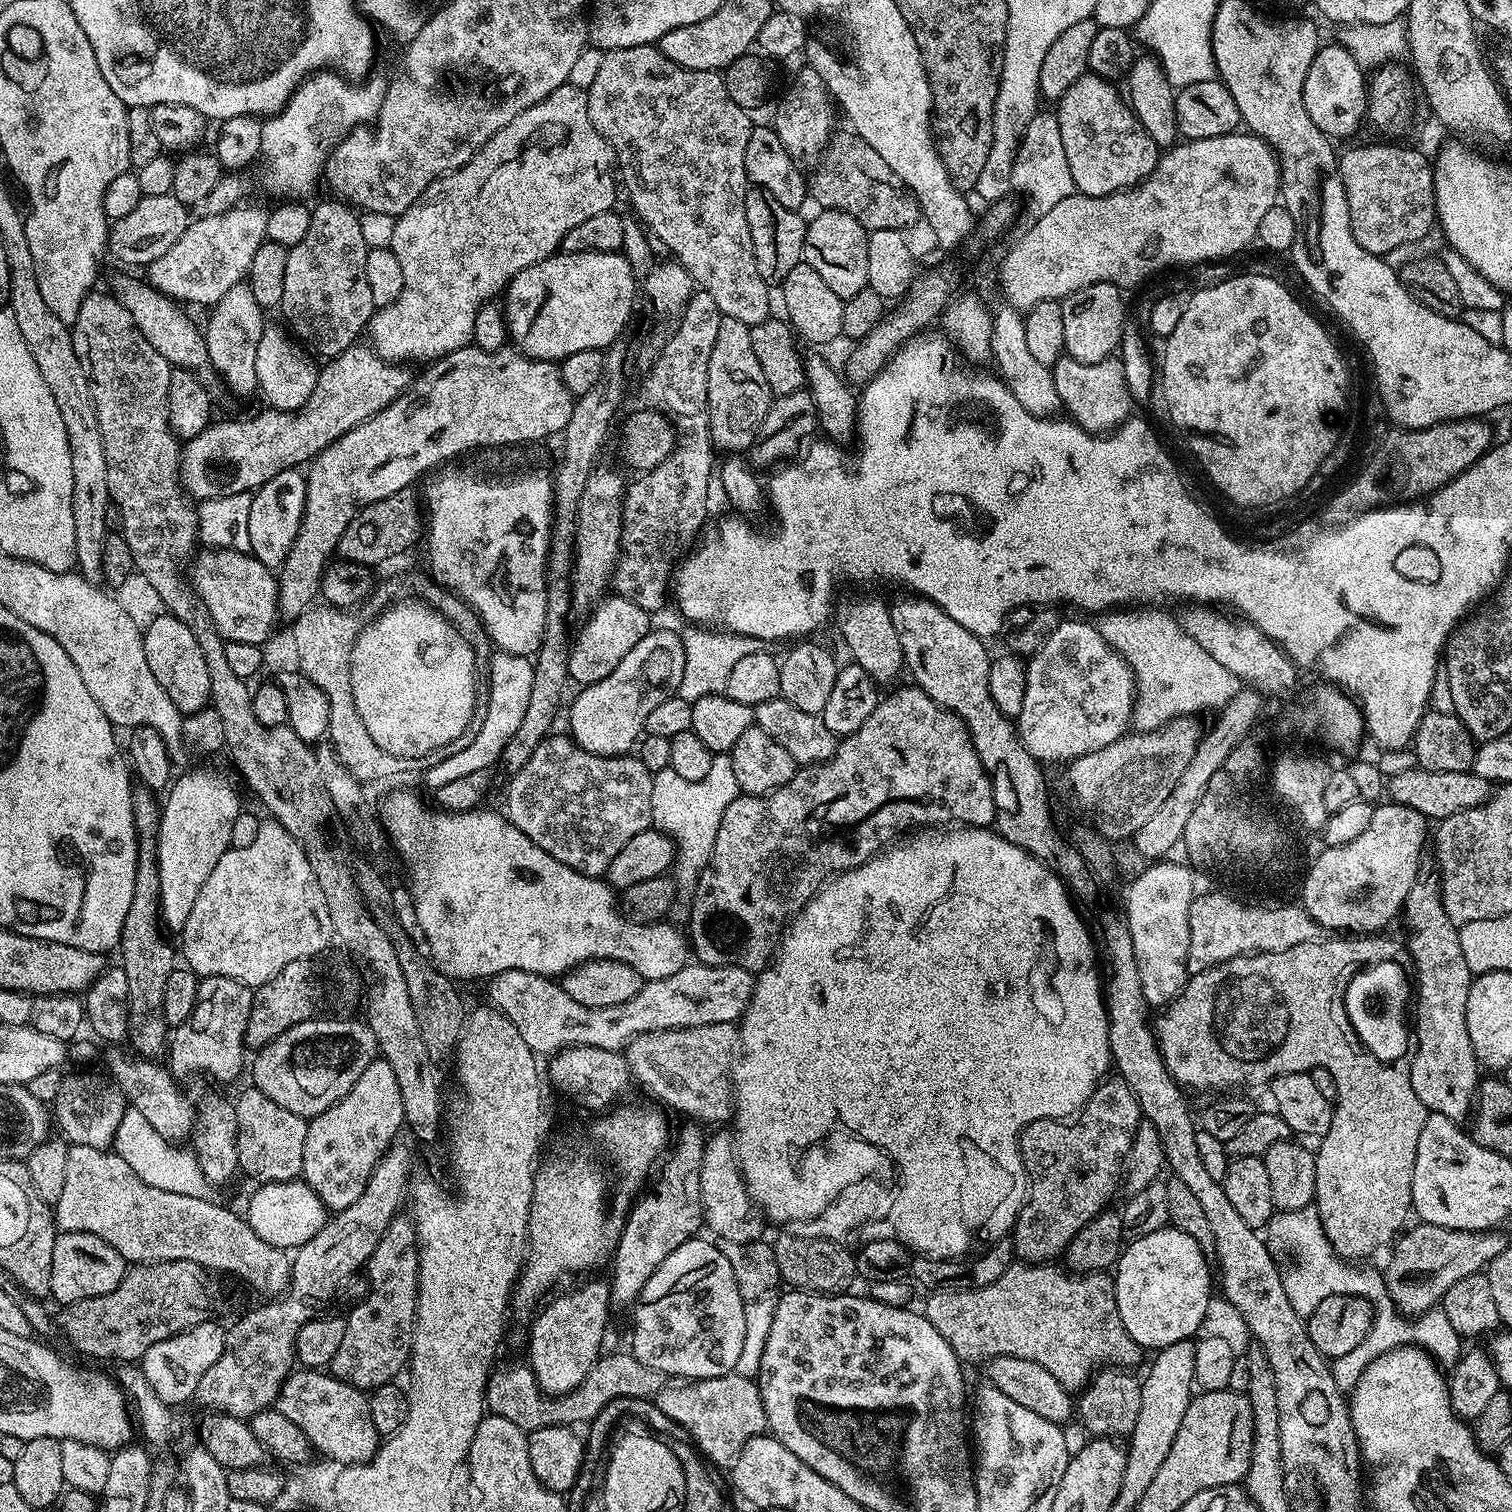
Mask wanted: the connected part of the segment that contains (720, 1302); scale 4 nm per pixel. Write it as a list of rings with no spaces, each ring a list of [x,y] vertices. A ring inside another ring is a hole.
[[[704,1239],[688,1240],[682,1246],[678,1246],[678,1250],[674,1250],[674,1254],[670,1254],[670,1258],[666,1258],[666,1262],[662,1262],[662,1266],[658,1266],[658,1270],[654,1270],[654,1274],[650,1274],[650,1282],[646,1282],[639,1300],[634,1305],[636,1321],[632,1324],[632,1345],[630,1345],[630,1351],[632,1355],[638,1358],[638,1362],[663,1372],[665,1377],[668,1378],[705,1380],[715,1376],[725,1376],[725,1374],[735,1369],[738,1362],[738,1354],[742,1351],[742,1342],[746,1342],[746,1314],[744,1313],[746,1302],[742,1298],[742,1294],[738,1294],[738,1282],[734,1282],[734,1270],[730,1270],[730,1262],[726,1262],[724,1255],[716,1249],[715,1243],[711,1239]]]

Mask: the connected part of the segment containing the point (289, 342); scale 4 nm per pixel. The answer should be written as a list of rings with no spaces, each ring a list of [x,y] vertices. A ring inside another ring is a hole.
[[[281,321],[278,322],[265,323],[258,348],[257,383],[275,411],[296,411],[312,396],[317,386],[320,364],[316,362],[317,357],[314,354],[313,357],[308,352],[310,350],[289,329],[287,331]]]

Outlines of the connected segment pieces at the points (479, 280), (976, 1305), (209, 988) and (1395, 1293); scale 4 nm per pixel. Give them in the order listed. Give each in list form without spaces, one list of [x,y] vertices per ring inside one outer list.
[[[563,84],[544,100],[510,118],[470,162],[434,181],[419,200],[395,217],[391,250],[402,262],[404,289],[393,304],[372,317],[370,336],[372,332],[376,352],[386,358],[413,356],[435,362],[454,350],[469,347],[475,319],[484,304],[499,292],[501,295],[522,270],[553,255],[574,226],[617,207],[612,147],[590,122],[587,91],[574,85]]]
[[[1013,1262],[998,1282],[981,1288],[941,1288],[922,1305],[926,1319],[950,1342],[961,1361],[981,1360],[987,1362],[995,1356],[1030,1358],[1038,1366],[1046,1366],[1058,1382],[1069,1390],[1083,1390],[1088,1387],[1097,1370],[1105,1366],[1119,1366],[1131,1369],[1142,1355],[1142,1349],[1127,1333],[1122,1324],[1116,1301],[1116,1282],[1108,1272],[1077,1274],[1063,1272],[1052,1262]]]
[[[206,976],[201,979],[196,1009],[192,1011],[191,1021],[179,1025],[175,1029],[170,1040],[170,1053],[172,1052],[172,1064],[170,1068],[177,1077],[196,1076],[199,1072],[205,1072],[216,1080],[228,1084],[240,1076],[240,1071],[245,1071],[244,1052],[246,1053],[246,1028],[250,1022],[250,1010],[252,1009],[252,997],[254,990],[249,984],[238,982],[234,978],[222,978],[221,976]]]
[[[1423,1222],[1417,1225],[1409,1227],[1397,1239],[1388,1266],[1384,1268],[1388,1294],[1406,1316],[1422,1315],[1435,1309],[1450,1287],[1462,1278],[1479,1275],[1490,1261],[1510,1246],[1510,1240],[1499,1229],[1468,1231]]]

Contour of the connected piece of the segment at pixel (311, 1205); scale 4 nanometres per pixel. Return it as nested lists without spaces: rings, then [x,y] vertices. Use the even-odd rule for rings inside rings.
[[[303,1179],[260,1184],[257,1189],[248,1200],[246,1219],[254,1234],[258,1234],[262,1242],[270,1242],[270,1246],[295,1250],[301,1244],[310,1242],[329,1223],[329,1209],[324,1207],[318,1194],[309,1184],[304,1183]]]

